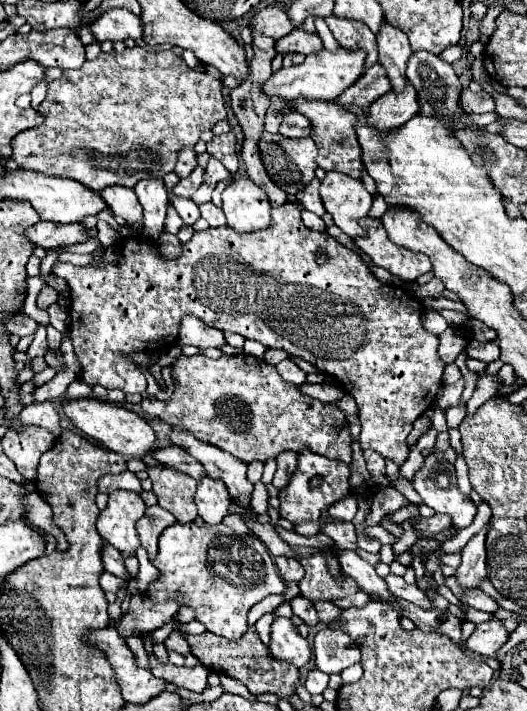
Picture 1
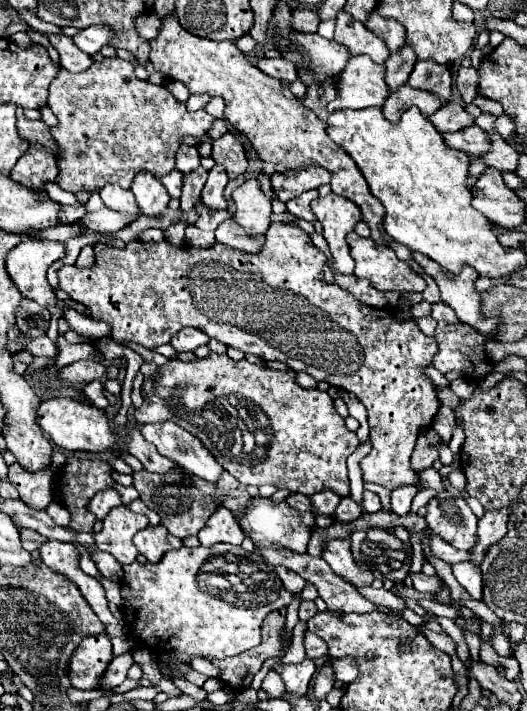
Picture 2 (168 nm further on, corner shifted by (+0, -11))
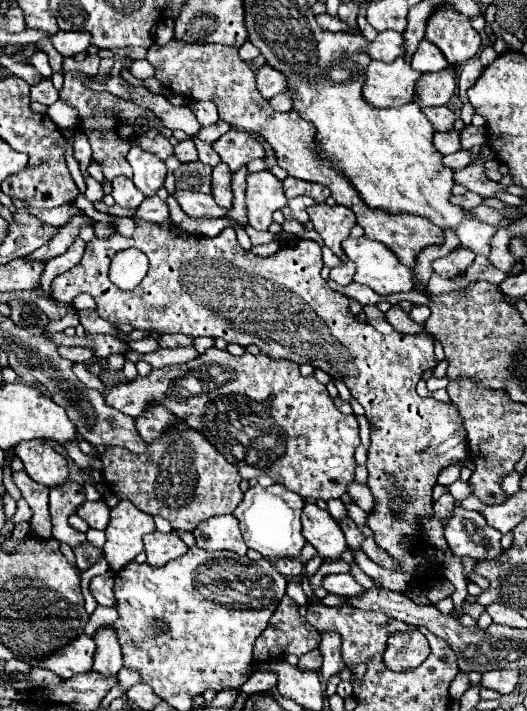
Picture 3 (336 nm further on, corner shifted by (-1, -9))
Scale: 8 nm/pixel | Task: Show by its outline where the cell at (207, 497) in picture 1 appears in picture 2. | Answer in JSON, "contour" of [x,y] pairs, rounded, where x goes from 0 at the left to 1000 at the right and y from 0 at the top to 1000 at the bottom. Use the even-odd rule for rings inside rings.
{"contour":[[[419,712],[397,731],[393,737],[381,743],[381,748],[374,751],[381,768],[404,768],[412,762],[431,762],[431,765],[442,765],[442,768],[454,768],[465,757],[465,751],[457,748],[454,737],[446,734],[442,723]]]}

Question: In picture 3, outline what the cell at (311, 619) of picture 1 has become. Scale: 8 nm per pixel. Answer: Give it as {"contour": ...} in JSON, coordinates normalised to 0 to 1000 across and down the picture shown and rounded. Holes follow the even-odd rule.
{"contour":[[[596,911],[596,914],[581,917],[577,923],[569,923],[565,934],[573,937],[573,942],[603,942],[611,937],[611,920],[607,920],[607,914]]]}

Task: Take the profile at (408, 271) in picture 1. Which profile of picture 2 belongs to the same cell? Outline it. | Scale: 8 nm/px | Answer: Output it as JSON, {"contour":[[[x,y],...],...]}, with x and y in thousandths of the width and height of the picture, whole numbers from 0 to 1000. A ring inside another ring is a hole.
{"contour":[[[674,326],[658,329],[658,343],[674,366],[674,388],[696,394],[708,405],[750,411],[806,408],[806,394],[791,388],[772,368],[757,366],[742,349],[685,335]]]}

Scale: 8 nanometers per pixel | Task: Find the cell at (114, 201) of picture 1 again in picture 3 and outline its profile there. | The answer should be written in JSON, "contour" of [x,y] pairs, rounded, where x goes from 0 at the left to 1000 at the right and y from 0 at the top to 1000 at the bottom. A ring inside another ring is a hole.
{"contour":[[[216,250],[213,253],[213,278],[231,293],[258,293],[273,281],[273,273],[250,259],[247,250]]]}

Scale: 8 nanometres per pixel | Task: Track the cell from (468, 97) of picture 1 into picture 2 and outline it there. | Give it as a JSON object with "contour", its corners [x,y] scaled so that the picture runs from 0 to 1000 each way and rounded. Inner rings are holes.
{"contour":[[[848,143],[841,146],[825,160],[810,163],[825,180],[844,188],[844,186],[867,186],[890,174],[898,174],[898,166],[882,158],[882,152],[875,146],[860,146],[860,143]]]}

